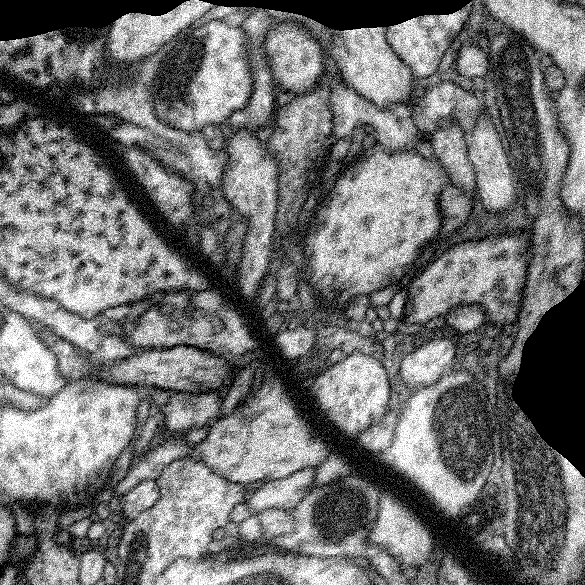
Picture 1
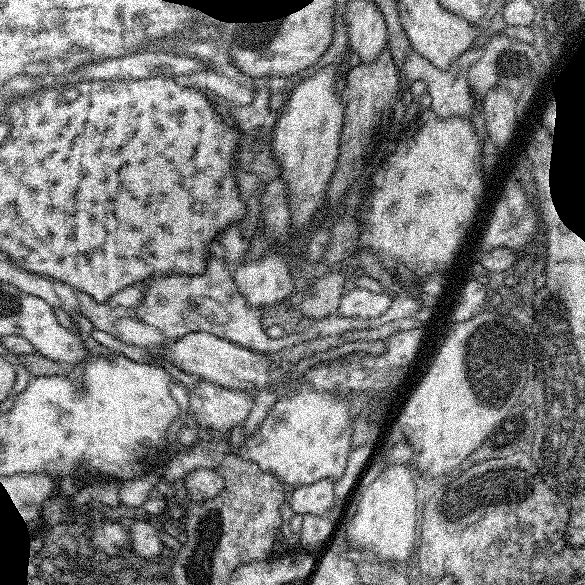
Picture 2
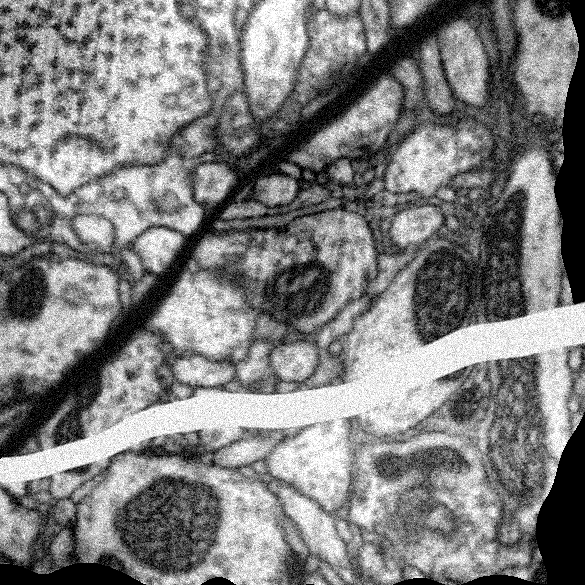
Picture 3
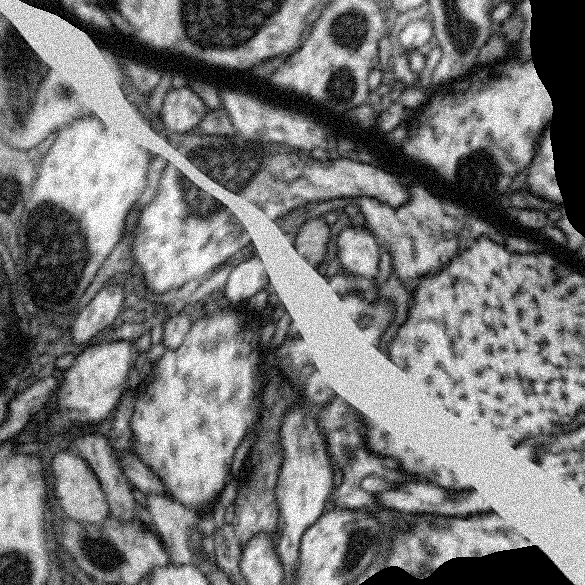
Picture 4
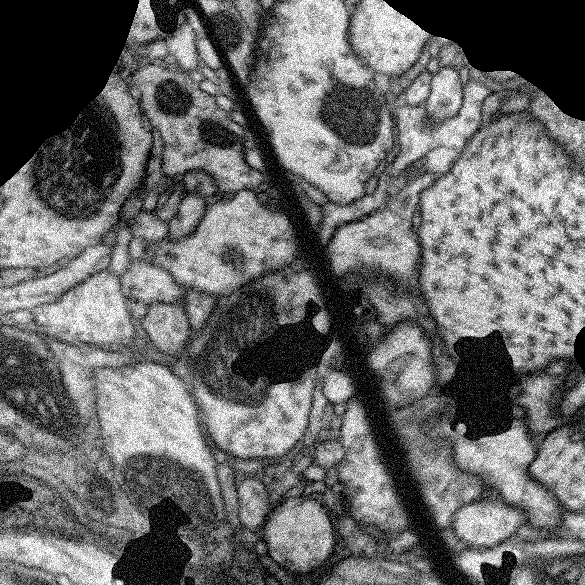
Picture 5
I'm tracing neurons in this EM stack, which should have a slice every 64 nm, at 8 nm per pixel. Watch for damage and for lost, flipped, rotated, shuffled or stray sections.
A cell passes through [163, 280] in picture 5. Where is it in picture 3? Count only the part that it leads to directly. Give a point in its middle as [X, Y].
[257, 368]

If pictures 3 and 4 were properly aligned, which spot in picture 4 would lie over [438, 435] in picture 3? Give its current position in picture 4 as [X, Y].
[24, 147]

